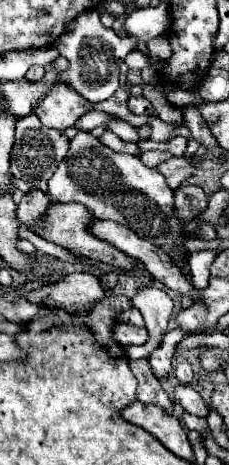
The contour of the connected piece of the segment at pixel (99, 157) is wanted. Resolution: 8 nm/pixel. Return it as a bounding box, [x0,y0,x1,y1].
[49,131,185,247]

